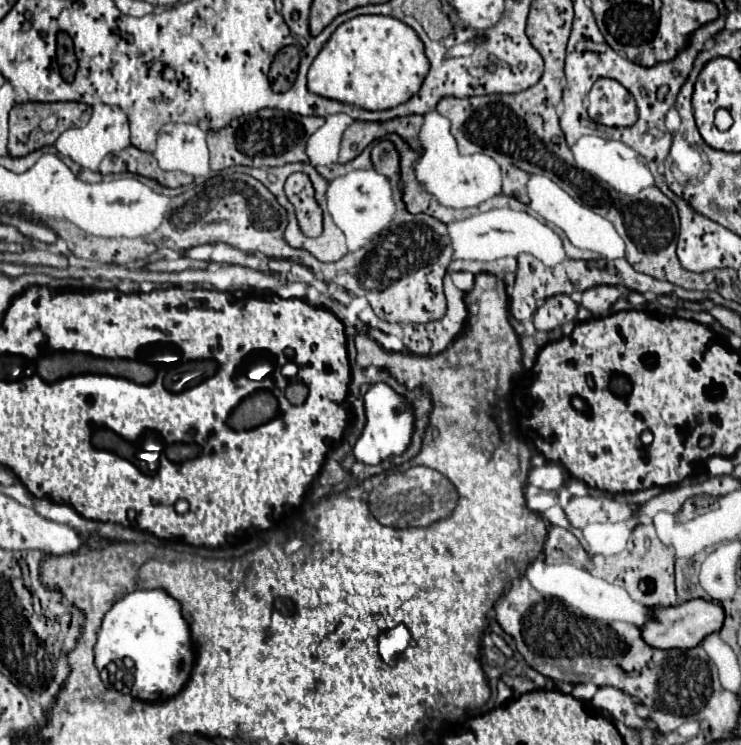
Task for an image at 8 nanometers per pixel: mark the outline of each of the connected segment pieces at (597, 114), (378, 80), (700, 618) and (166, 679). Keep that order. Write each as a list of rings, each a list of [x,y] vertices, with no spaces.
[[[598,79],[592,85],[588,99],[588,115],[600,125],[630,127],[638,117],[634,97],[614,79]]]
[[[360,15],[342,23],[308,71],[308,91],[368,111],[392,109],[420,91],[430,69],[418,33],[394,17]]]
[[[690,599],[684,605],[676,605],[676,607],[656,607],[654,609],[654,621],[642,625],[642,637],[648,645],[658,647],[658,649],[672,649],[672,647],[696,647],[700,645],[700,641],[722,629],[724,623],[724,609],[718,603],[706,601],[706,599]]]
[[[138,589],[124,595],[106,613],[94,645],[94,657],[100,671],[112,663],[112,659],[130,657],[134,661],[132,695],[140,701],[160,703],[174,697],[188,681],[196,661],[196,647],[178,601],[164,589]]]

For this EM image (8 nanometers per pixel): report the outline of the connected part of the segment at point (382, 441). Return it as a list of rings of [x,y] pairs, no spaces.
[[[374,383],[364,395],[364,405],[368,421],[362,437],[352,449],[352,455],[366,465],[378,465],[392,455],[402,455],[410,447],[414,435],[414,407],[388,383]]]

